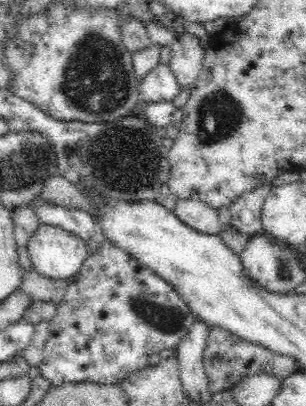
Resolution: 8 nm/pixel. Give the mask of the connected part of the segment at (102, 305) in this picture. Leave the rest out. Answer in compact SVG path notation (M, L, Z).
M106 239L94 254L84 260L77 274L68 279L68 290L57 302L56 316L49 321L50 336L38 366L40 376L46 378L51 386L78 381L120 383L128 374L146 368L152 354L177 347L194 322L195 314L171 284Z

